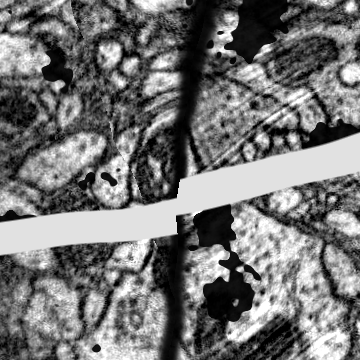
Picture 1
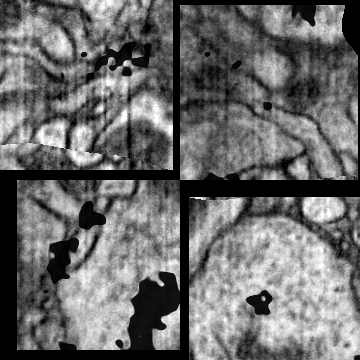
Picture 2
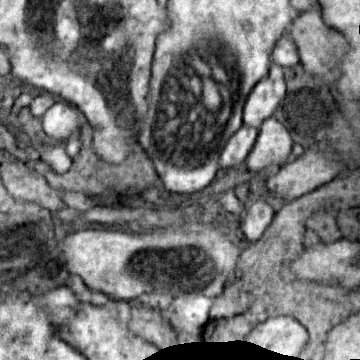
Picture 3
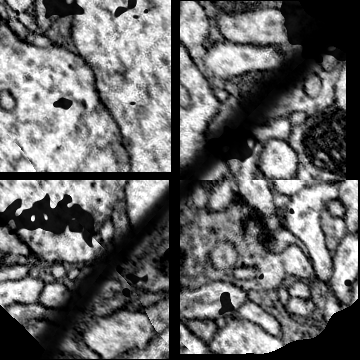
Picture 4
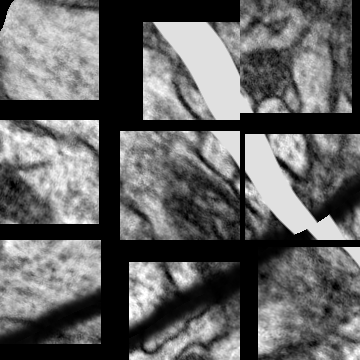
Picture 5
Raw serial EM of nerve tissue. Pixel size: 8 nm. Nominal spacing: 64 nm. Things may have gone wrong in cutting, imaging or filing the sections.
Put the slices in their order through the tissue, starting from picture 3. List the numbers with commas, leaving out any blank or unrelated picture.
3, 1, 5, 2, 4

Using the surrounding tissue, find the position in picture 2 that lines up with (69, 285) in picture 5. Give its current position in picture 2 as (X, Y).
(303, 265)

